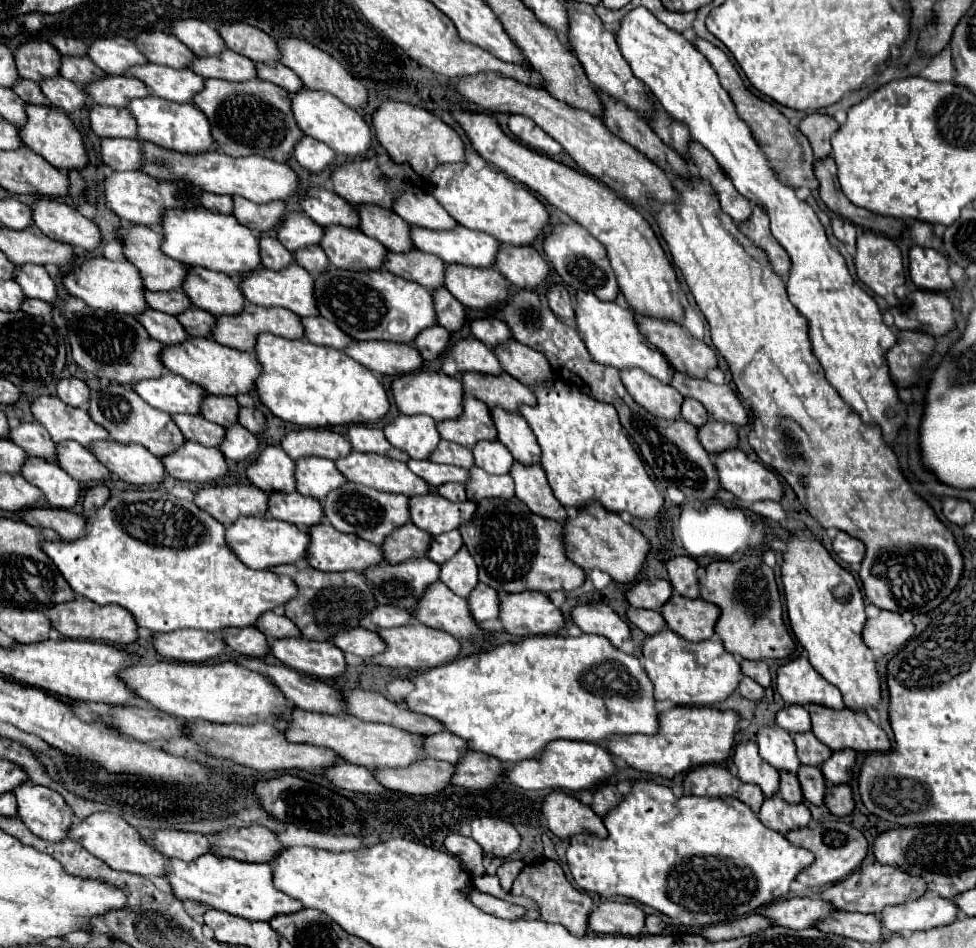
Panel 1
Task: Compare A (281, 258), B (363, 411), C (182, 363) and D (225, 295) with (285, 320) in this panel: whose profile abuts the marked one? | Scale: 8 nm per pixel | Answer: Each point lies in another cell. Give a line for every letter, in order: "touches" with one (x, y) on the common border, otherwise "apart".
A: apart
B: touches (275, 335)
C: touches (230, 347)
D: touches (233, 314)

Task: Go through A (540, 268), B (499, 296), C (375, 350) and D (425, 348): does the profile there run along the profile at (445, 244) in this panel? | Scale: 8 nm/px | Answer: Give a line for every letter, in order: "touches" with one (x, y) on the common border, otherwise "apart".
A: touches (497, 255)
B: touches (471, 266)
C: apart
D: apart

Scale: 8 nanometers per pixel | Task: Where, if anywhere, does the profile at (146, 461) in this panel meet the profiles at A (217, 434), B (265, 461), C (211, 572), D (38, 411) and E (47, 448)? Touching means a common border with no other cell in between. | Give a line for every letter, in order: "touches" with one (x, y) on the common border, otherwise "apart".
A: apart
B: apart
C: touches (146, 486)
D: touches (99, 440)
E: apart

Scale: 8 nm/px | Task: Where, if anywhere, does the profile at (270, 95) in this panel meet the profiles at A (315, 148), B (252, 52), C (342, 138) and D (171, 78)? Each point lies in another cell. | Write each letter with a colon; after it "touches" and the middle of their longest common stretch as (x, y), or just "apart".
A: touches (295, 145)
B: apart
C: touches (294, 116)
D: touches (199, 91)

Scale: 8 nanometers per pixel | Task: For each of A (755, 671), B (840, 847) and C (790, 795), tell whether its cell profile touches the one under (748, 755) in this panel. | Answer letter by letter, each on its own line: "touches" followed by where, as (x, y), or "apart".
A: apart
B: apart
C: touches (780, 782)

